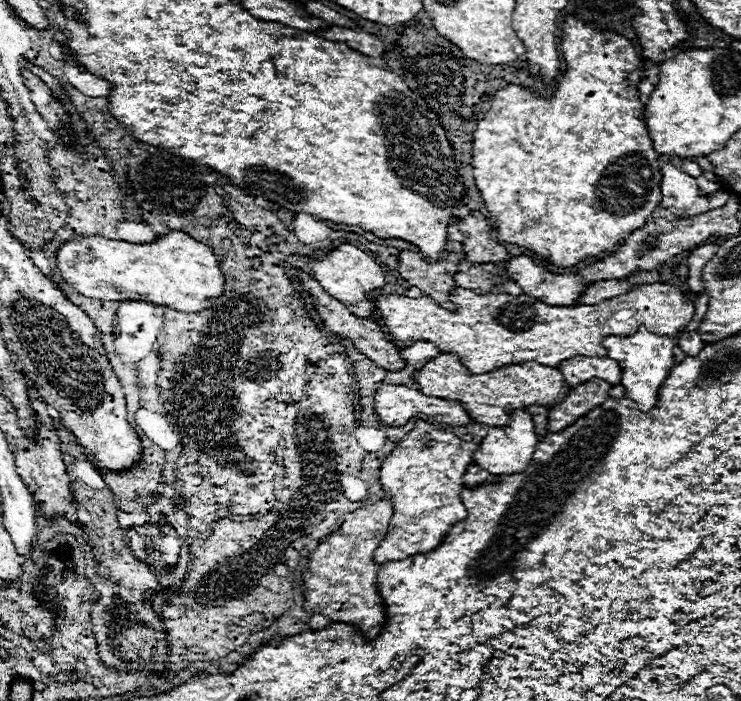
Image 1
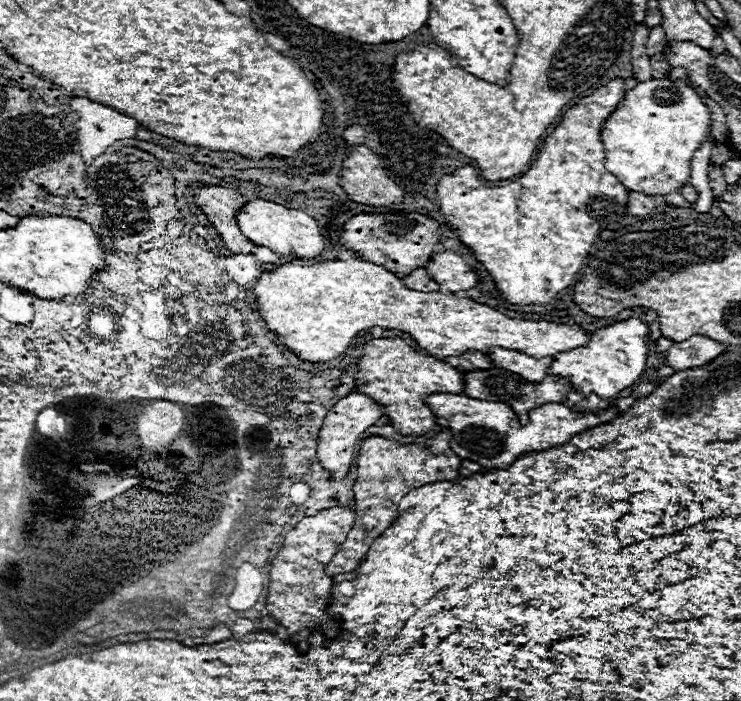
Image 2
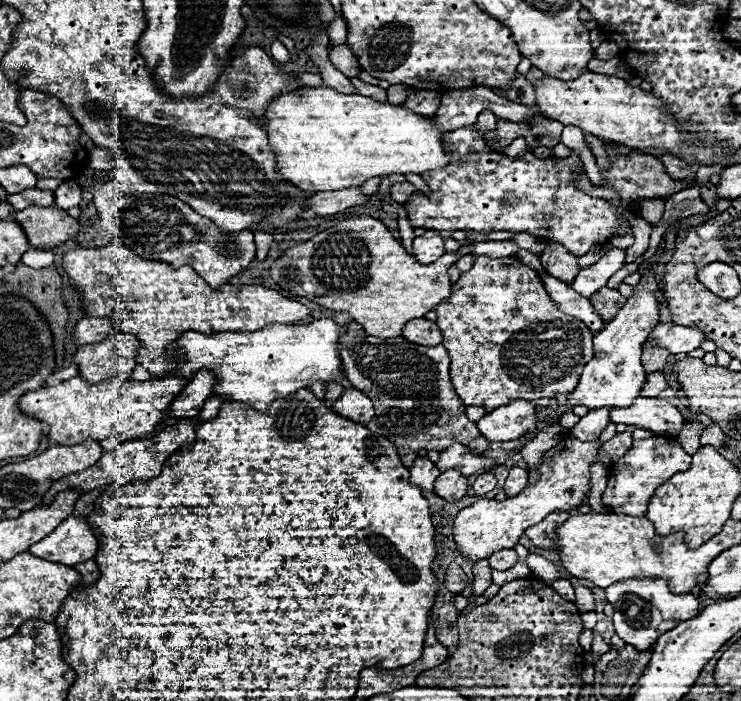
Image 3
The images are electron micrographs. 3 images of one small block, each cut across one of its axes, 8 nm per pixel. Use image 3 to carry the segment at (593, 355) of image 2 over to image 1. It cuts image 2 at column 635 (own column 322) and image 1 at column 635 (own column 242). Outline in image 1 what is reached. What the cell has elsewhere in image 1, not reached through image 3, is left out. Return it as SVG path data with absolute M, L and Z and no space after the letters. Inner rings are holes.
M640 328L638 332L630 336L608 336L606 340L602 340L602 346L608 350L606 356L616 360L622 370L620 384L624 386L626 398L634 400L642 412L648 412L654 408L658 400L658 388L668 378L670 370L676 366L672 348L678 344L678 338L680 334L678 336L658 336L658 334L648 332L646 328Z

